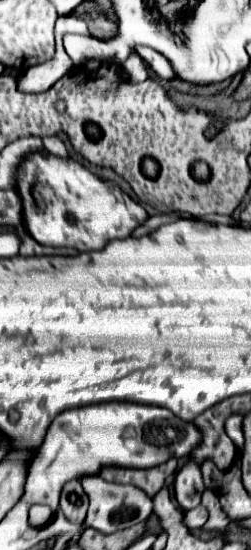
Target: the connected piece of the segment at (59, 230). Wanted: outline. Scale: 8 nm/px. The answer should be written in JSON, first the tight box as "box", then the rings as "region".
{"box":[17,153,147,251],"region":[[[45,153],[29,155],[19,169],[17,191],[23,201],[23,221],[27,221],[29,235],[49,247],[73,247],[77,251],[103,249],[111,239],[129,237],[147,219],[141,203],[73,159],[59,159]]]}

